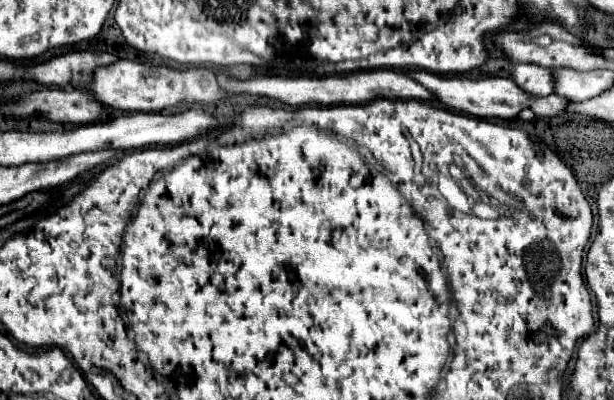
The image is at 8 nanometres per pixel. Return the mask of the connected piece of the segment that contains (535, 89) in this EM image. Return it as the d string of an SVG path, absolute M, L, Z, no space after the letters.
M515 63L511 69L513 81L531 95L545 97L553 93L553 69L541 65L525 65Z

